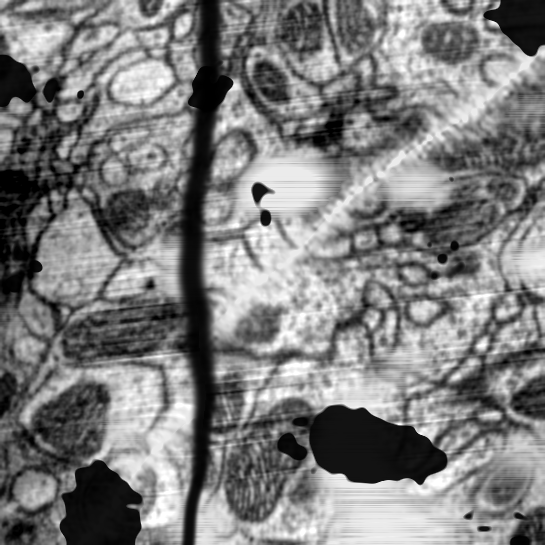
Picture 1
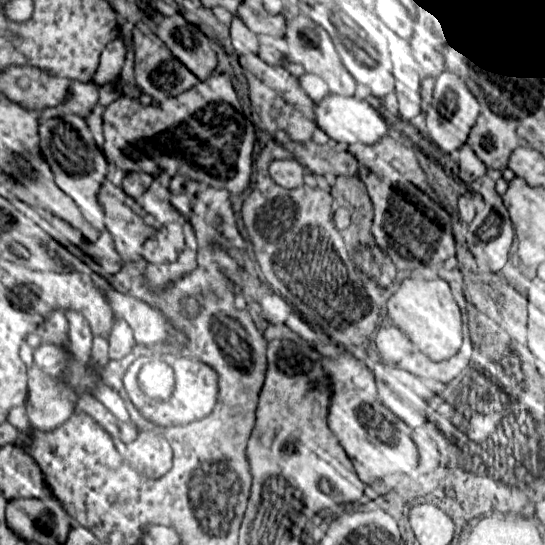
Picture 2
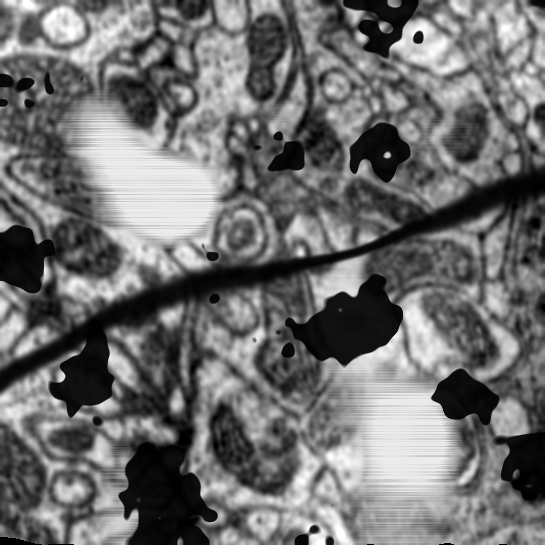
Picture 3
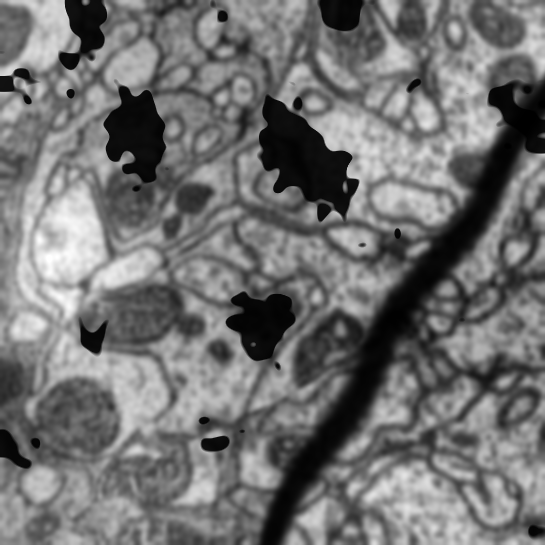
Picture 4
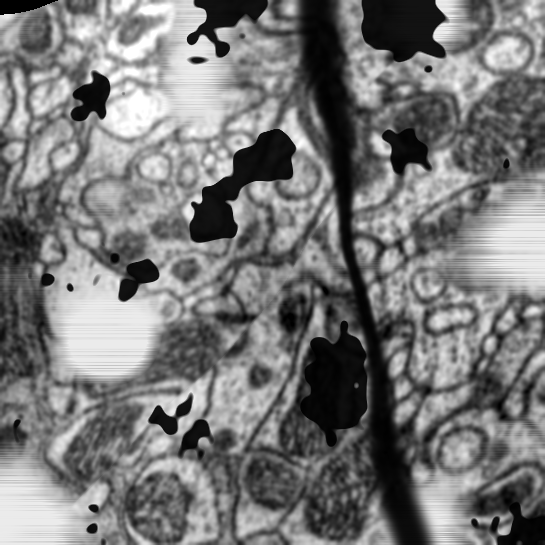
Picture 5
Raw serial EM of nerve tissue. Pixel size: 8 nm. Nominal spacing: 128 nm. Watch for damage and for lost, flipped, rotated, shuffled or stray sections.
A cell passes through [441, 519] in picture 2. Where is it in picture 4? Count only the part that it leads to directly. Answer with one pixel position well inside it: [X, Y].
[41, 482]

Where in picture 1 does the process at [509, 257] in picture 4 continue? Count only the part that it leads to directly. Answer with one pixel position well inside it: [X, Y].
[510, 307]

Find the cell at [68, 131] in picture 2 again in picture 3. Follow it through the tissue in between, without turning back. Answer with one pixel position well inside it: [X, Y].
[131, 104]

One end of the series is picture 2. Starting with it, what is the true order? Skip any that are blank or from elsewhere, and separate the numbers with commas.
2, 3, 5, 1, 4

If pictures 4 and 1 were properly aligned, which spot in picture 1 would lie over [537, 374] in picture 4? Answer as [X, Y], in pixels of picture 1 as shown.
[503, 422]

